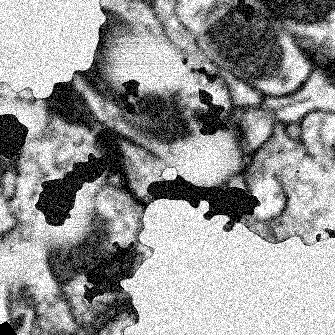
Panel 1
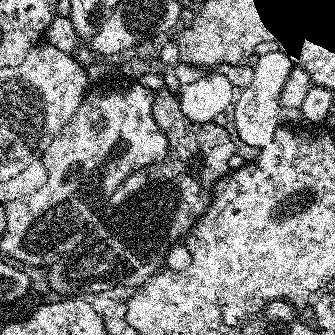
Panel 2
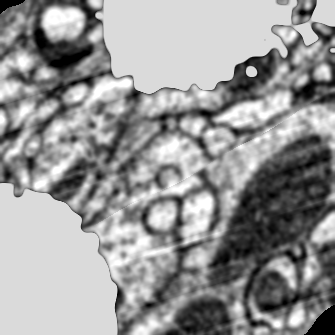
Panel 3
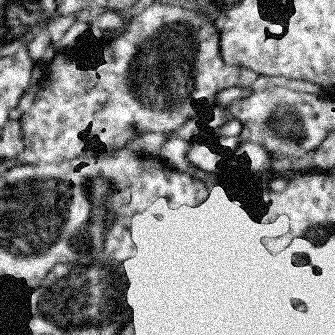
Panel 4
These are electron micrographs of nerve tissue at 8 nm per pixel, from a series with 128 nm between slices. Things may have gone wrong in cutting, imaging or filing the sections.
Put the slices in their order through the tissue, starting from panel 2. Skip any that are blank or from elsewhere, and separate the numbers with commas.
2, 1, 4, 3

